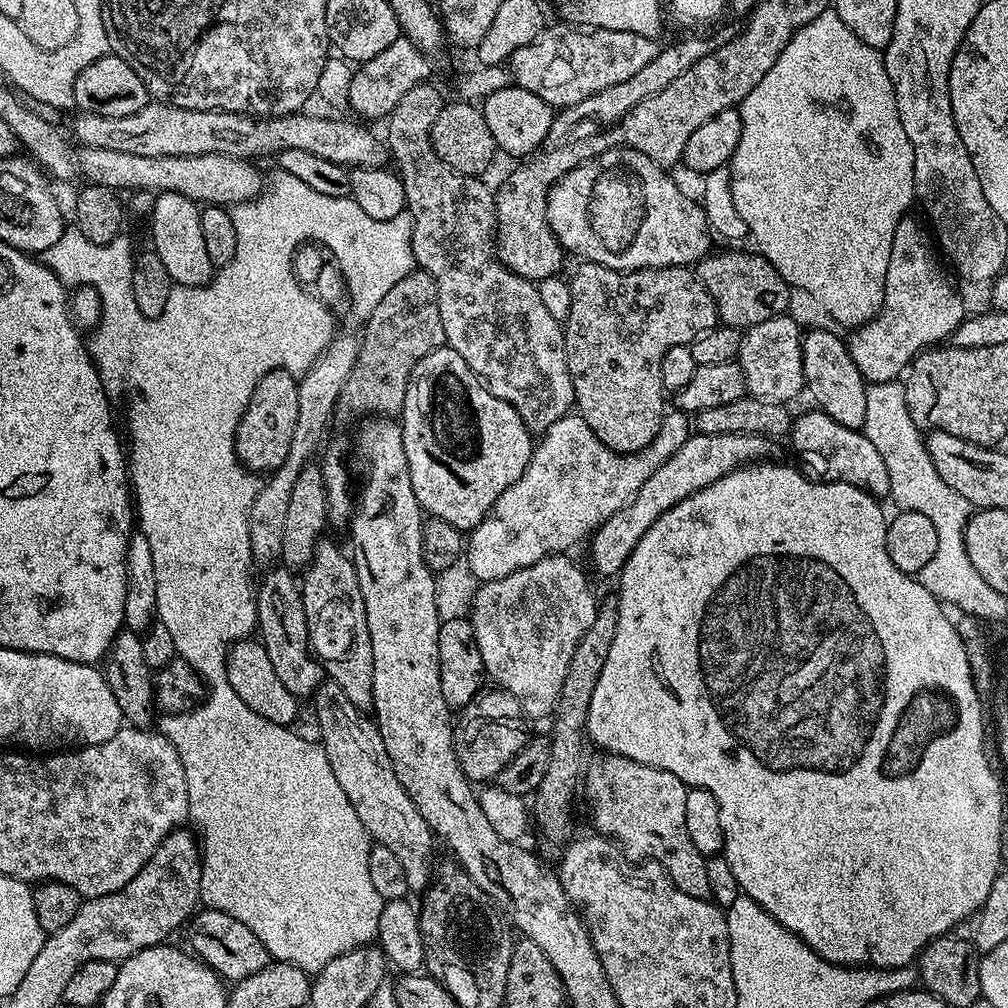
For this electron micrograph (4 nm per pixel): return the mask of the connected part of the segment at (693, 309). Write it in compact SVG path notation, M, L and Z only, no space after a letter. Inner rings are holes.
M587 262L579 266L570 276L570 314L562 324L566 362L576 395L574 408L610 450L618 454L641 452L654 442L666 415L662 386L662 358L666 358L666 350L679 344L691 345L699 333L717 327L716 307L695 271L684 266L639 268L633 272L616 272Z

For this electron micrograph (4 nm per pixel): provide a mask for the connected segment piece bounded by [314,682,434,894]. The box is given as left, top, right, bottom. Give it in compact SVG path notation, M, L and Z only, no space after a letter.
M331 682L321 683L314 693L315 700L316 724L320 727L318 740L326 758L330 758L330 768L334 770L334 778L338 778L338 786L346 790L346 798L350 798L350 806L354 806L354 814L358 814L369 837L387 846L398 857L409 889L413 893L423 893L434 875L434 837L430 826L426 826L426 818L418 814L418 806L410 802L410 794L406 794L402 782L398 782L398 774L394 774L390 754L386 754L375 719L356 708L339 686Z

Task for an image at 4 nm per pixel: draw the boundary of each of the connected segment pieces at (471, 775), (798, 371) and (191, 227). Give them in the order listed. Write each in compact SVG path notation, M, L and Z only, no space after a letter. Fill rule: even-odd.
M499 686L481 691L459 713L454 724L452 745L456 748L456 757L468 779L473 782L495 781L497 774L514 758L530 739L525 717L521 715L520 703L509 692Z
M791 315L766 318L766 322L758 322L758 326L747 329L740 338L740 354L738 363L744 375L744 387L751 395L760 397L761 400L774 400L789 402L799 392L805 391L804 371L802 370L802 327L796 320L791 320Z
M161 192L152 204L151 251L162 258L173 285L202 286L209 284L214 275L210 254L206 254L206 242L202 239L201 205L177 192Z

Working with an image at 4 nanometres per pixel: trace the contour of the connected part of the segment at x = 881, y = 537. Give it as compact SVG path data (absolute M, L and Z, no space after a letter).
M760 462L755 466L735 468L730 474L718 478L718 482L690 494L690 498L682 498L678 506L670 506L670 510L666 510L666 514L662 514L662 518L650 525L646 534L642 534L638 546L634 546L618 577L618 630L614 630L614 643L610 646L606 666L602 666L602 674L598 674L598 684L594 686L594 696L590 698L586 736L591 743L593 740L600 747L597 749L605 753L625 756L658 770L670 770L674 778L689 788L710 790L710 794L714 794L720 803L724 831L722 855L730 870L734 870L734 878L738 878L741 893L754 898L754 902L758 902L766 914L786 926L786 930L794 933L799 940L806 942L806 946L814 949L823 960L850 968L906 968L919 957L928 941L949 935L955 929L952 928L955 924L962 923L967 916L975 917L981 911L1002 868L996 835L1000 832L1000 808L1006 801L996 796L996 780L992 780L992 772L988 772L988 764L984 764L984 756L980 756L980 716L976 716L976 696L972 696L972 684L968 684L970 662L964 664L968 658L962 646L962 638L956 633L955 623L951 619L948 621L944 613L947 611L940 601L933 598L930 590L926 590L926 586L922 586L915 575L898 570L898 566L890 562L890 554L886 554L888 520L880 509L881 501L858 486L839 482L813 482L803 471L800 473L792 468L779 468L772 463L776 462Z

